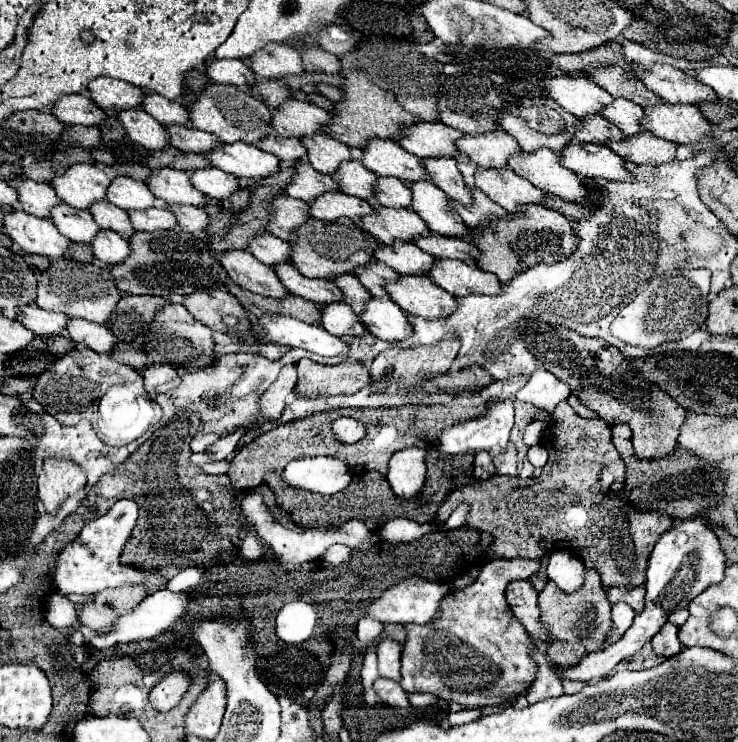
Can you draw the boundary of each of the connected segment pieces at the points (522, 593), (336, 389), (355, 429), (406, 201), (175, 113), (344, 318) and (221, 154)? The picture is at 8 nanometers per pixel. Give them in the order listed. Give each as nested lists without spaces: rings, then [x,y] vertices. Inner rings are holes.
[[[515,581],[507,589],[507,603],[513,611],[513,615],[519,617],[519,621],[525,625],[531,637],[549,643],[549,629],[541,623],[541,609],[537,603],[537,591],[529,581]]]
[[[301,359],[297,363],[297,385],[293,393],[299,399],[327,401],[335,395],[355,395],[369,383],[369,369],[359,363],[341,363],[335,367],[317,365]]]
[[[341,417],[333,423],[333,433],[339,441],[343,443],[355,443],[365,435],[365,425],[361,421],[349,419],[349,417]]]
[[[379,177],[375,199],[383,207],[411,209],[411,189],[407,189],[403,181],[397,181],[391,177]]]
[[[147,93],[145,101],[143,101],[143,109],[155,117],[157,121],[161,121],[161,125],[169,127],[169,125],[189,125],[189,113],[183,109],[181,103],[165,99],[157,93]]]
[[[337,303],[337,305],[325,305],[321,307],[323,315],[323,327],[335,335],[335,337],[361,337],[369,335],[365,325],[359,321],[359,317],[349,309],[347,303]]]
[[[231,143],[223,145],[221,149],[213,149],[213,153],[207,153],[205,157],[209,157],[215,167],[235,177],[263,179],[279,173],[279,159],[255,145]]]

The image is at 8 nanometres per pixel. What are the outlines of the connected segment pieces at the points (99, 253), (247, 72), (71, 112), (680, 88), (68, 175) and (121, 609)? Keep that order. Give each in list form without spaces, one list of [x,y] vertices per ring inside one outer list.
[[[103,229],[95,239],[93,239],[93,253],[103,265],[121,265],[129,253],[131,245],[125,241],[119,233],[113,233],[109,229]]]
[[[209,61],[207,63],[207,75],[215,83],[223,85],[253,85],[257,83],[257,75],[251,71],[251,67],[245,61]]]
[[[69,95],[57,101],[57,105],[51,109],[59,117],[59,121],[65,121],[67,125],[83,125],[83,127],[101,127],[107,119],[107,113],[93,105],[83,95]]]
[[[631,63],[631,67],[633,73],[647,85],[647,89],[661,95],[671,105],[701,105],[707,101],[719,101],[711,87],[669,65],[653,65],[651,69],[643,69]]]
[[[77,163],[65,171],[65,175],[57,175],[51,181],[51,187],[63,199],[63,203],[75,209],[91,209],[93,203],[103,201],[107,197],[107,189],[111,179],[105,175],[99,165]]]
[[[125,585],[119,589],[105,589],[87,601],[79,613],[79,621],[97,633],[109,633],[117,617],[131,613],[145,597],[147,587]]]

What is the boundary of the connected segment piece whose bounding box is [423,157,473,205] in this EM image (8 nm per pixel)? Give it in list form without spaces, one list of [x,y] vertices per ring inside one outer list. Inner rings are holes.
[[[449,157],[423,159],[423,165],[429,173],[429,181],[435,183],[439,189],[443,189],[453,201],[459,201],[463,205],[473,205],[473,195],[461,171],[457,169],[455,159],[449,159]]]

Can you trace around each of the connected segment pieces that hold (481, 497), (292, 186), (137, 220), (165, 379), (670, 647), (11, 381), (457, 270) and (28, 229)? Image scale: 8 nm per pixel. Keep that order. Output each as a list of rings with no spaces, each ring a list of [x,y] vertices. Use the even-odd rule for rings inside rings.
[[[567,400],[557,405],[553,416],[554,423],[546,428],[545,433],[549,461],[543,467],[543,475],[539,479],[523,479],[523,483],[509,483],[509,477],[493,475],[487,481],[455,489],[439,507],[437,523],[445,523],[453,509],[465,503],[469,505],[465,525],[493,535],[493,543],[489,545],[487,553],[489,559],[539,559],[543,555],[543,547],[539,547],[539,541],[545,541],[545,549],[549,551],[565,549],[583,557],[589,569],[597,569],[601,573],[601,581],[605,587],[633,589],[645,585],[649,553],[653,551],[657,539],[673,527],[673,521],[659,513],[633,511],[625,503],[623,489],[611,489],[611,485],[615,483],[625,483],[625,463],[621,461],[617,449],[611,443],[611,429],[605,419],[583,419],[575,415]]]
[[[305,161],[297,163],[297,177],[289,183],[289,189],[285,189],[287,195],[301,199],[305,203],[315,201],[323,193],[331,193],[331,191],[339,191],[339,185],[333,181],[333,177],[325,177],[317,173]]]
[[[153,207],[147,211],[129,211],[129,219],[137,231],[165,231],[177,227],[175,215],[165,207]]]
[[[153,363],[143,369],[143,377],[145,377],[145,387],[151,395],[161,395],[181,385],[179,373],[169,365]]]
[[[665,623],[663,627],[661,627],[661,631],[651,639],[651,643],[653,643],[653,651],[657,653],[657,655],[663,655],[663,657],[673,657],[673,655],[677,655],[681,649],[683,649],[683,645],[679,643],[679,639],[677,639],[677,627],[673,625],[673,623]]]
[[[9,377],[9,379],[5,381],[5,387],[1,387],[1,393],[15,395],[15,397],[19,397],[19,399],[25,403],[25,401],[31,401],[31,399],[33,399],[33,387],[35,387],[35,383],[33,383],[31,379]]]
[[[437,259],[437,265],[433,267],[431,279],[445,291],[449,291],[455,297],[465,295],[499,295],[501,293],[501,281],[487,271],[481,271],[473,263],[465,261],[441,261]]]
[[[11,211],[5,215],[5,233],[27,253],[43,255],[53,261],[67,255],[71,241],[63,237],[51,219]]]

